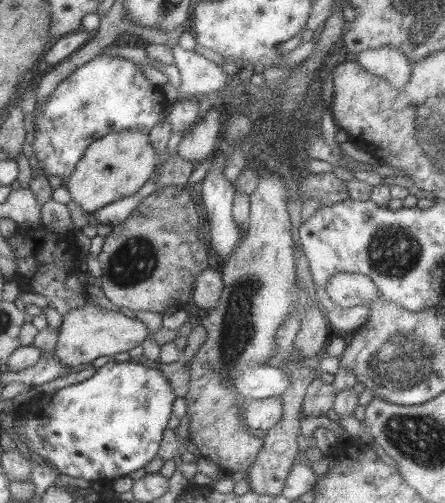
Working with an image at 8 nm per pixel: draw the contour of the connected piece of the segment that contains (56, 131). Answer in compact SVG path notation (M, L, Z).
M98 54L56 85L40 109L35 107L35 126L29 127L29 144L43 172L59 177L64 186L90 143L108 133L148 133L159 121L165 120L169 107L163 87L147 81L140 65L118 55Z

